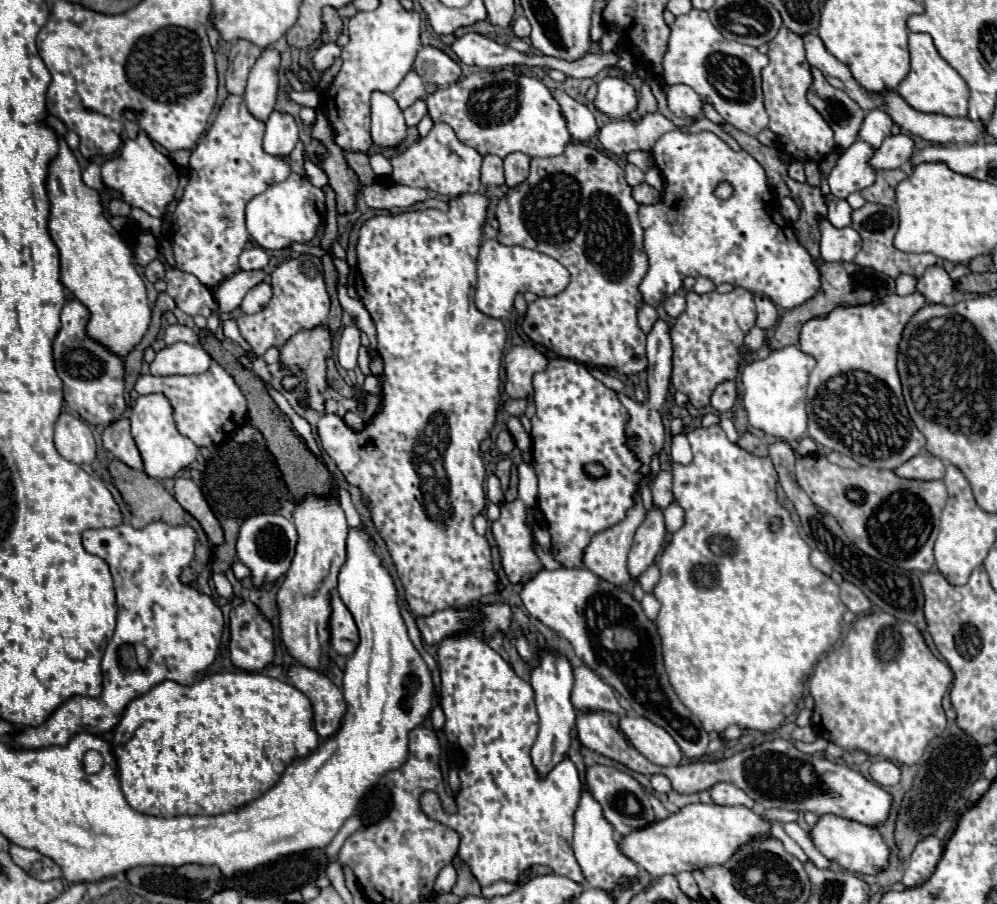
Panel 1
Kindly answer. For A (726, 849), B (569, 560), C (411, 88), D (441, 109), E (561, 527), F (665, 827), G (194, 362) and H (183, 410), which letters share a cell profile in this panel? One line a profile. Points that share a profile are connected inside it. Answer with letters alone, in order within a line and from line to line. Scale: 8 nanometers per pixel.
A F
B E
C
D
G
H

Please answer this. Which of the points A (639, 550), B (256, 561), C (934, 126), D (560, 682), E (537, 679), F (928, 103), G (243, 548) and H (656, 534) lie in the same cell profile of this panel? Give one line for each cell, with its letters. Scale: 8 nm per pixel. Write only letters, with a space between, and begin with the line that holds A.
A H
B G
C
D E
F

